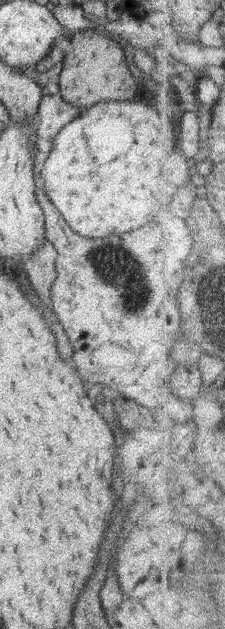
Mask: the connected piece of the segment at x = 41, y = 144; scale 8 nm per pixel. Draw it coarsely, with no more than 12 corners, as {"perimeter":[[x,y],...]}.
{"perimeter":[[47,83],[36,116],[36,148],[48,154],[53,139],[82,114]]}

